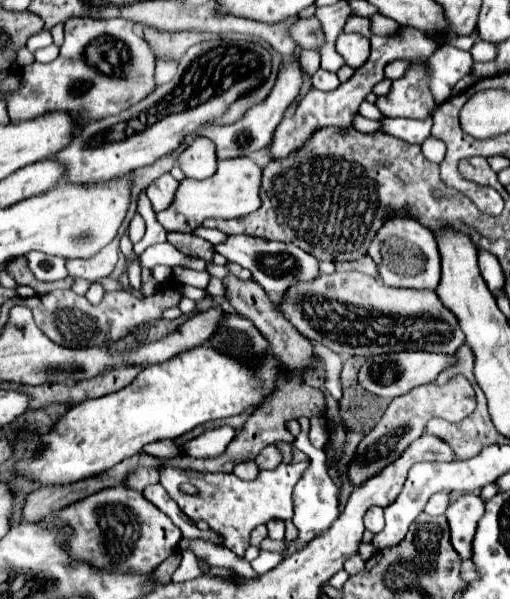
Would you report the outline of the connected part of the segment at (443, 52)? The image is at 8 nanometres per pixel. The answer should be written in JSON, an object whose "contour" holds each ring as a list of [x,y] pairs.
{"contour":[[[442,44],[428,60],[426,70],[430,78],[430,89],[437,103],[446,101],[456,84],[470,72],[472,56],[470,52]]]}

